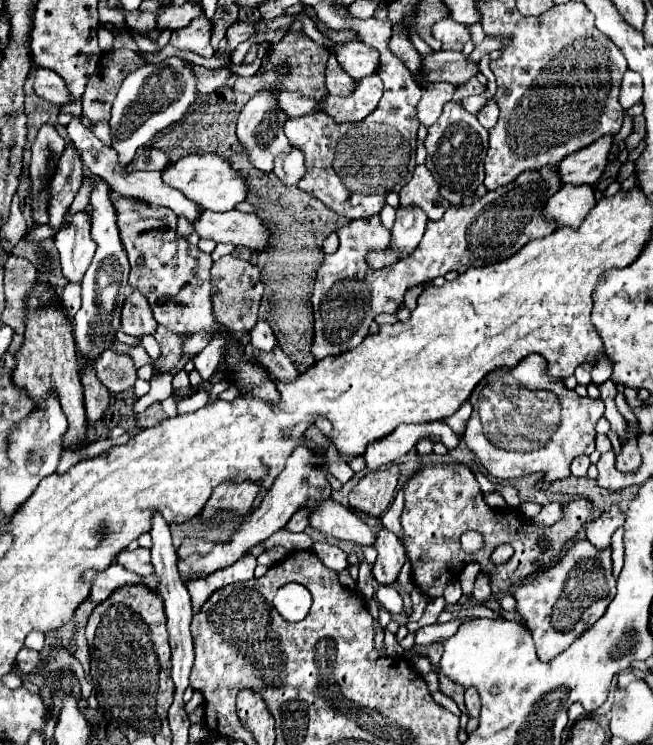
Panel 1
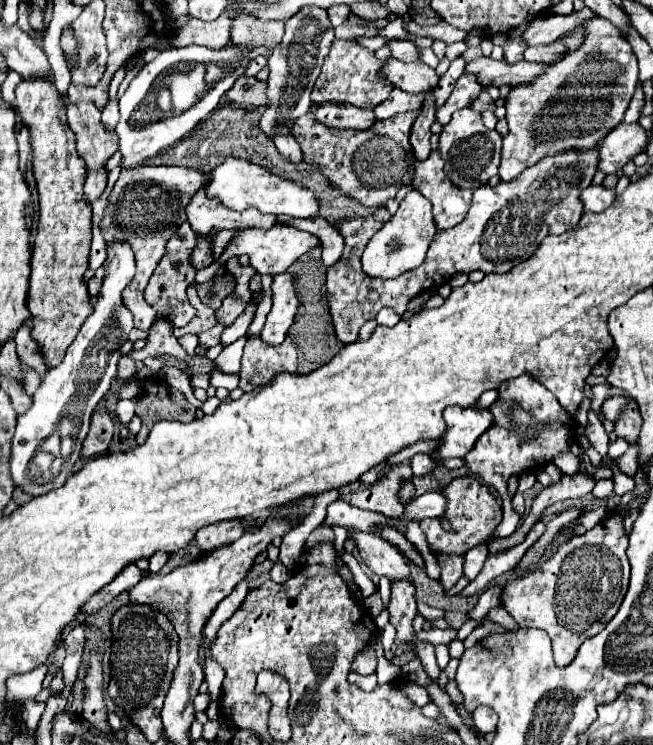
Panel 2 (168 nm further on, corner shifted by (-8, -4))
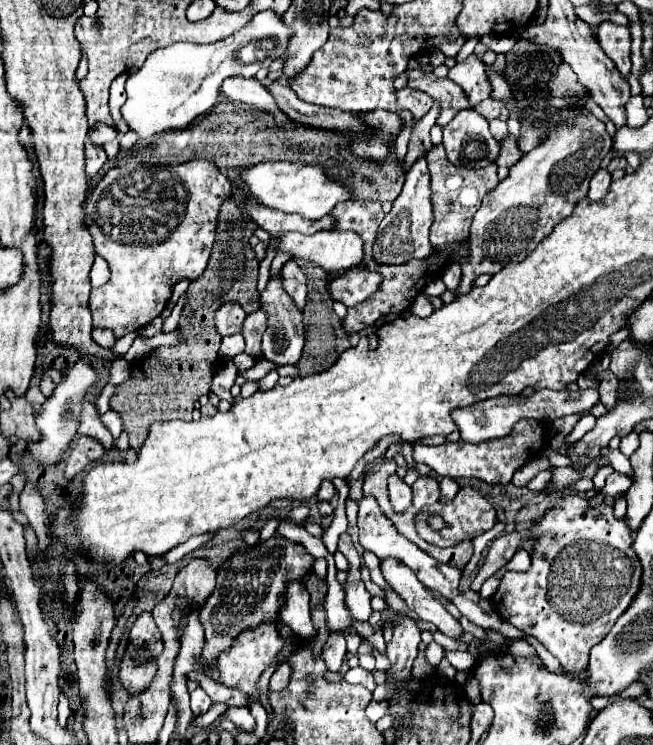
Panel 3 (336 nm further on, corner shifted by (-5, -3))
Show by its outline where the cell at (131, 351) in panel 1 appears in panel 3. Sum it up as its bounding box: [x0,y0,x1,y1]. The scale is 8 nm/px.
[210,360,237,404]

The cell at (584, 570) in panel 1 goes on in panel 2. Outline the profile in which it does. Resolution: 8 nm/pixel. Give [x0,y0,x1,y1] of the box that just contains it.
[502,513,630,667]

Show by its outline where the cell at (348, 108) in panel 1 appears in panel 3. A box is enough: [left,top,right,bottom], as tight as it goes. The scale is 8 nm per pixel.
[395,86,433,120]

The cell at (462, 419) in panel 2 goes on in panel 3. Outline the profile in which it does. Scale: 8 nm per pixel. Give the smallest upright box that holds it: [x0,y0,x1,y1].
[451,390,599,444]

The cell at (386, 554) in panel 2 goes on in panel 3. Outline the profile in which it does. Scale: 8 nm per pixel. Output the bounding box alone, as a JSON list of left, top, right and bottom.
[379,558,461,638]

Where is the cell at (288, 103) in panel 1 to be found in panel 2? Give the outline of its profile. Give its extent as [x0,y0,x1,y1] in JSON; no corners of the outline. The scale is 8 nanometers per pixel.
[312,103,378,129]

